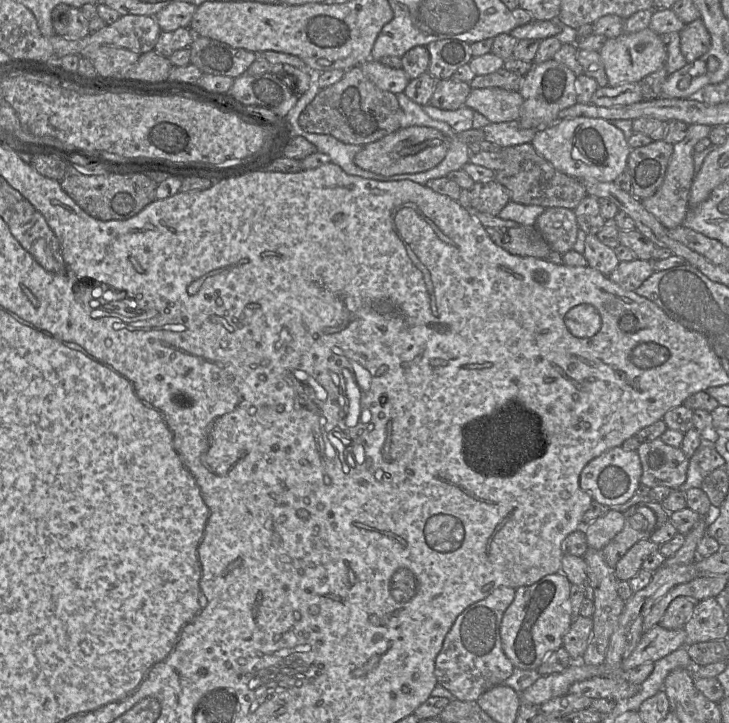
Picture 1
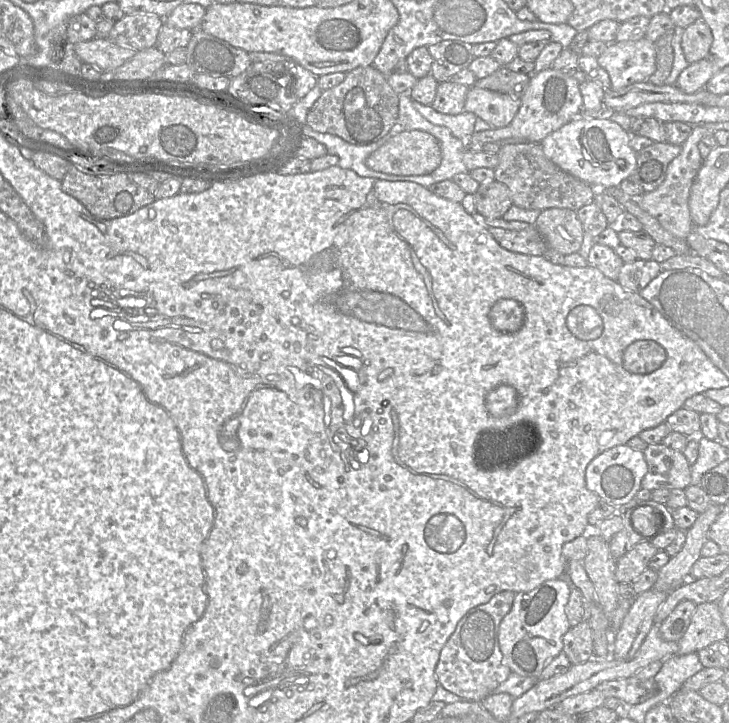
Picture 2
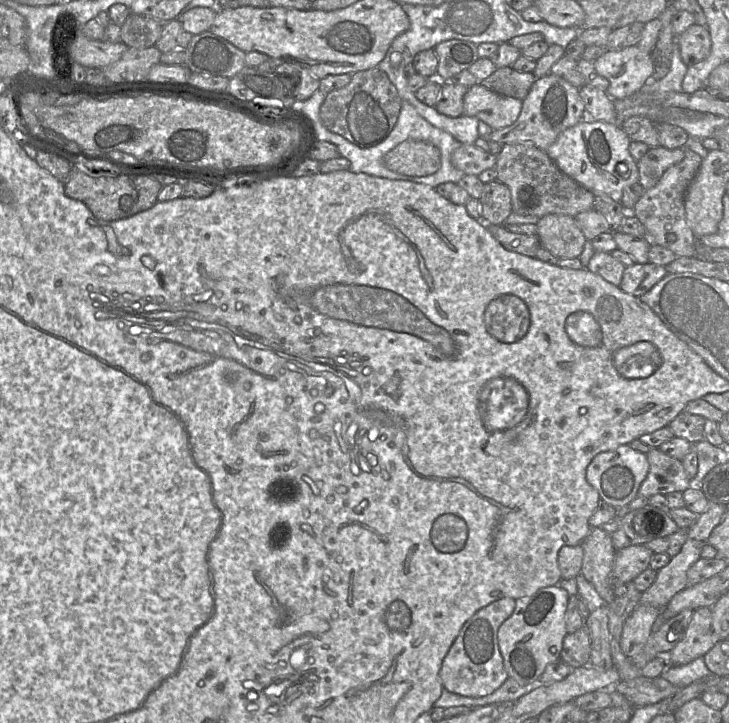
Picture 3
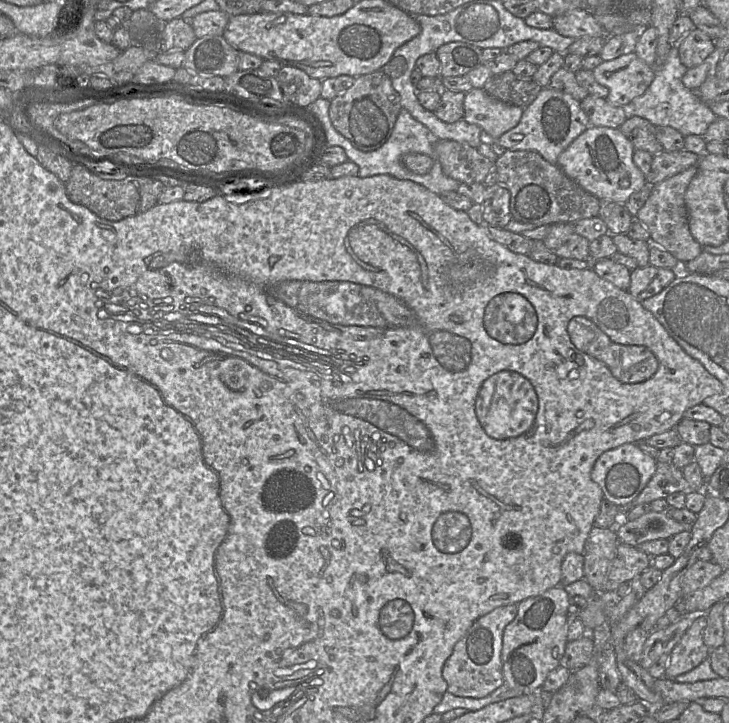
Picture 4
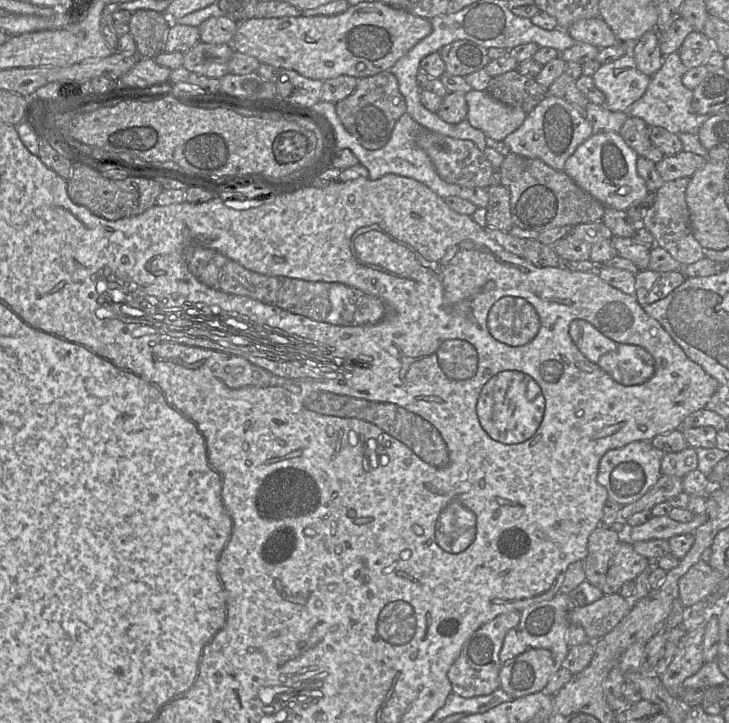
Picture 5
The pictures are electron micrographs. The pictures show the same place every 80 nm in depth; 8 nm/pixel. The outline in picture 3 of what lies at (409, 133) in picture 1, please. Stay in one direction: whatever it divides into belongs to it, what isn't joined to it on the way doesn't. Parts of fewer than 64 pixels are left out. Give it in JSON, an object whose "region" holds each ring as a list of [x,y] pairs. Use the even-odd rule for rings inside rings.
{"region":[[[405,140],[384,155],[383,165],[406,176],[428,176],[440,168],[440,151],[430,142]]]}

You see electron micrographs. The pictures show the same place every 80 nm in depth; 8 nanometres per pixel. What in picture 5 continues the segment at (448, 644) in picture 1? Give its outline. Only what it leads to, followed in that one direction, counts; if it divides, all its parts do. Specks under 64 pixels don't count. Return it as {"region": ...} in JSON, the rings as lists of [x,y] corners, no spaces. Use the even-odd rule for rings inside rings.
{"region":[[[510,611],[496,616],[478,628],[464,643],[461,652],[447,672],[452,692],[463,698],[488,695],[500,687],[499,654],[506,633],[520,622],[521,611]]]}

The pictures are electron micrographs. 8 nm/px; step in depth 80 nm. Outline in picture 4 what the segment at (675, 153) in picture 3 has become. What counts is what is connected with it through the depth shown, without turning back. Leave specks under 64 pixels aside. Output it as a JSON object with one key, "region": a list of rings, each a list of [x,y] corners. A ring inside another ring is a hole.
{"region":[[[686,150],[674,152],[662,151],[653,156],[651,170],[645,177],[646,183],[655,185],[691,166],[698,166],[700,160],[701,158],[698,155]]]}

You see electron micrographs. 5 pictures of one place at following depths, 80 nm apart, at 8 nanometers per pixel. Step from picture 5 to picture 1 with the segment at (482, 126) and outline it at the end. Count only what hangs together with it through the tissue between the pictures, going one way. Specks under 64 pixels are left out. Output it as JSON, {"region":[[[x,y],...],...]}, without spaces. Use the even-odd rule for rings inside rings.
{"region":[[[500,88],[471,89],[465,106],[484,116],[490,123],[518,121],[522,97],[518,92]]]}

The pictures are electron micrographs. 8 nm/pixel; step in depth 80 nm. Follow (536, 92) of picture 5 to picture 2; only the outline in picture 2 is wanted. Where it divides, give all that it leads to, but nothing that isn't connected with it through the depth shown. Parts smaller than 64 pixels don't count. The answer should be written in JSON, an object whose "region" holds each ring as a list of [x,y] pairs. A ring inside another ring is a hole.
{"region":[[[500,67],[491,75],[476,79],[474,87],[520,99],[528,86],[530,77],[531,75],[516,73],[507,67]]]}

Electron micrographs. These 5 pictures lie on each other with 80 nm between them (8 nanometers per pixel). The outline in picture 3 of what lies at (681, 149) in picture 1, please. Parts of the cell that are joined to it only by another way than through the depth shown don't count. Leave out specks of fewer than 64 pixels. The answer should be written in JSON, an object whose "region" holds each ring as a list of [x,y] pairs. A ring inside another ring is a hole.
{"region":[[[687,145],[684,147],[684,151],[684,159],[668,168],[661,180],[644,192],[631,212],[644,225],[646,235],[653,244],[669,249],[677,257],[694,257],[696,255],[696,237],[686,220],[685,196],[701,166],[702,158]]]}

